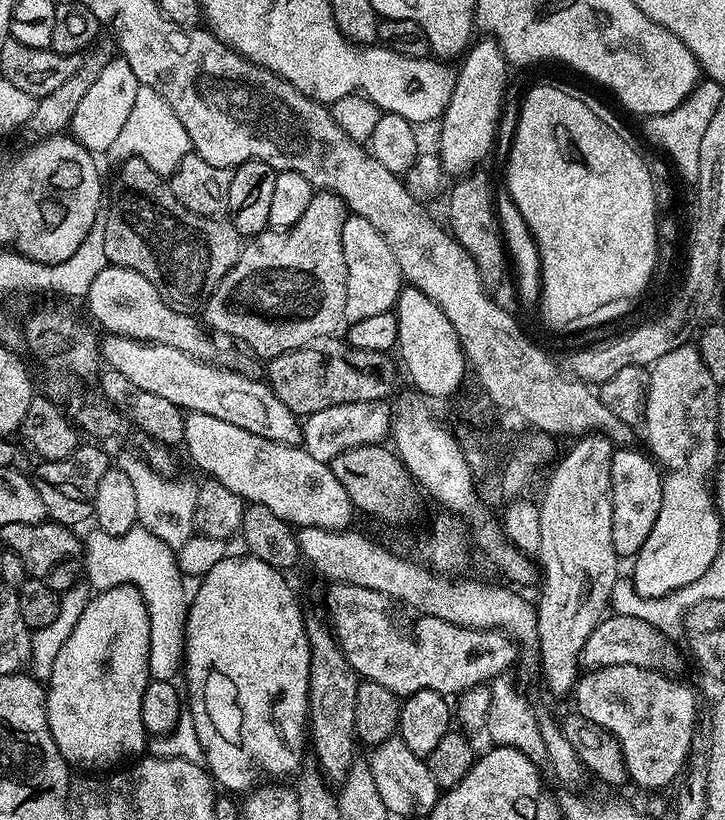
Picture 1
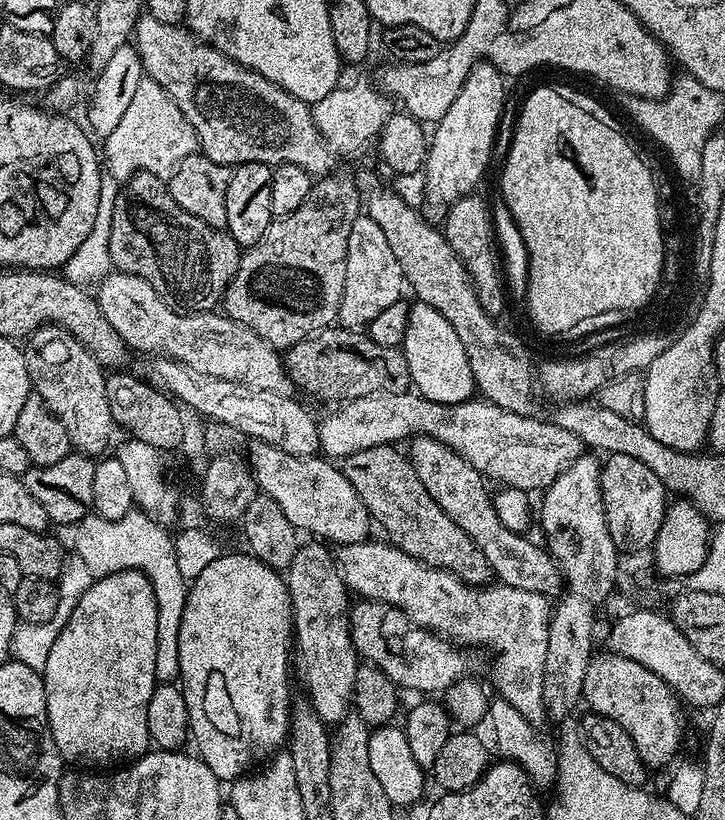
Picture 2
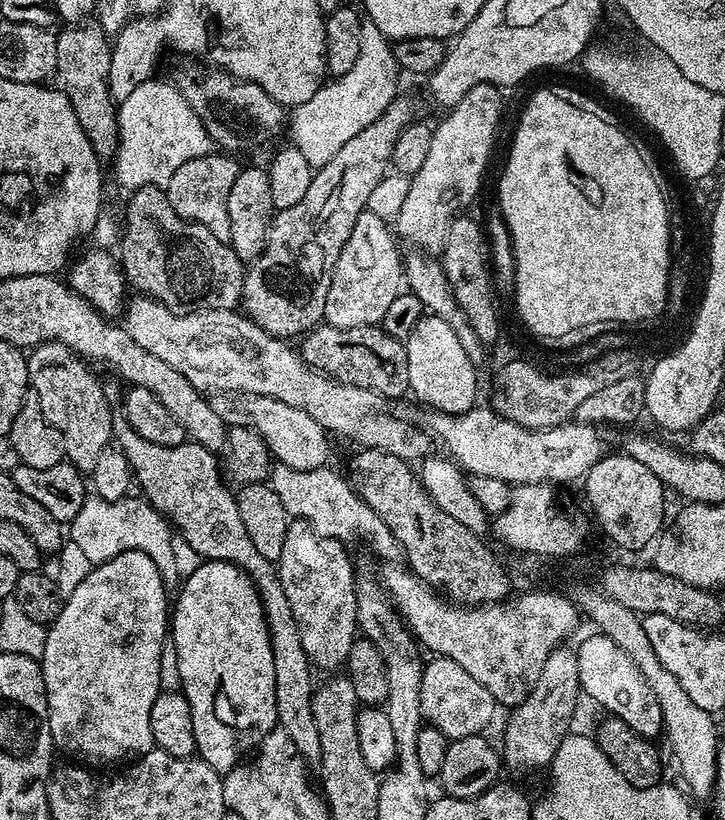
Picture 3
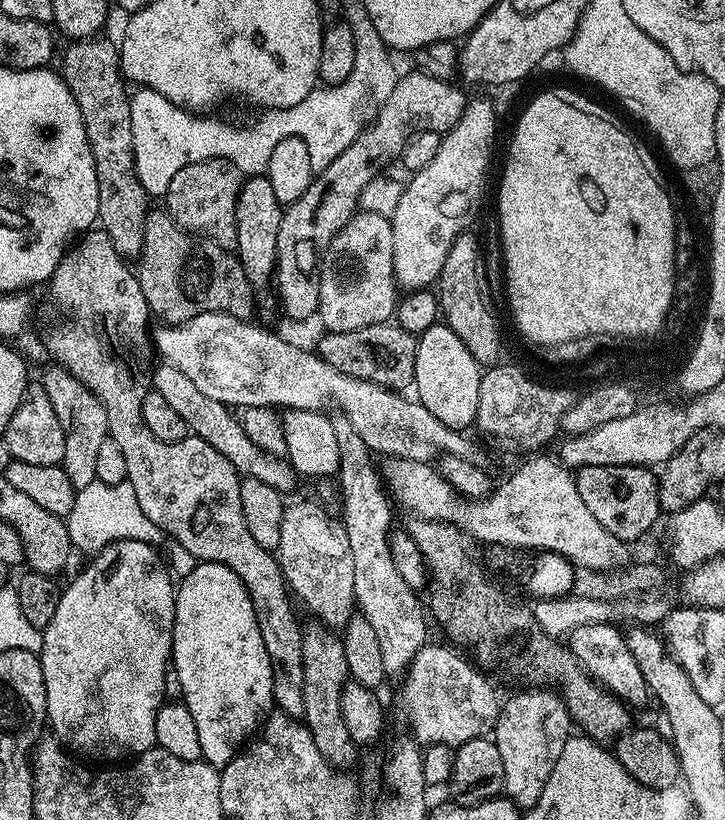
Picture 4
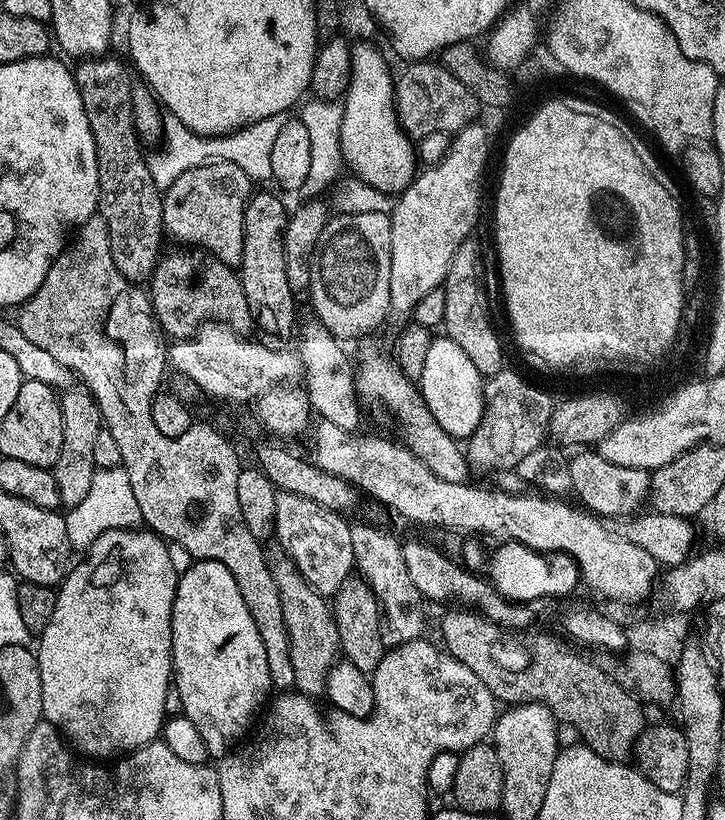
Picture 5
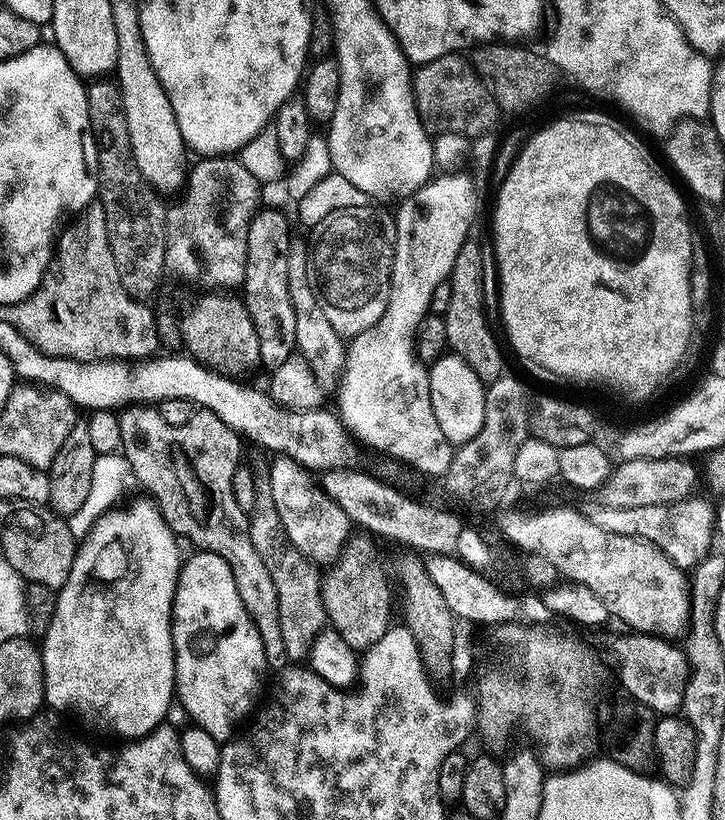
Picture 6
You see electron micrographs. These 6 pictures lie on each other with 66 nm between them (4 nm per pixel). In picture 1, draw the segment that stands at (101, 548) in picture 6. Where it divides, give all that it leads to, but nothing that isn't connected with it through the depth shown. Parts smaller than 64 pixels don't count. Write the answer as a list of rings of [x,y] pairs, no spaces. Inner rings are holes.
[[[133,584],[97,591],[82,610],[82,618],[74,622],[70,638],[66,638],[62,650],[58,650],[58,658],[54,658],[52,673],[46,681],[50,734],[62,758],[73,769],[85,768],[88,771],[85,773],[88,774],[104,774],[109,770],[119,769],[133,758],[145,755],[146,733],[142,726],[142,694],[146,694],[150,679],[149,654],[150,614],[146,614],[146,602],[142,602],[140,591]]]

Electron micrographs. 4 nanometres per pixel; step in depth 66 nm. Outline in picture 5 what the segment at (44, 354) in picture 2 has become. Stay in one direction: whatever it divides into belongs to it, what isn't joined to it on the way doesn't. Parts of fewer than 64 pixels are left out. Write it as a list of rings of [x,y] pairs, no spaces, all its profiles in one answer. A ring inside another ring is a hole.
[[[73,386],[59,393],[62,406],[62,454],[51,468],[54,480],[58,482],[61,505],[65,509],[78,506],[82,498],[90,491],[90,482],[94,482],[97,466],[94,462],[94,441],[98,439],[102,427],[100,408],[91,392],[83,387]]]

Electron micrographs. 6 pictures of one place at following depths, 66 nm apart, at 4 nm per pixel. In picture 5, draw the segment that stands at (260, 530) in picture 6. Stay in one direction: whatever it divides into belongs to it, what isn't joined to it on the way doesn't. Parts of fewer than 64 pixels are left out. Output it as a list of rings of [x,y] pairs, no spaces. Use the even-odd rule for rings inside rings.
[[[269,547],[266,555],[270,574],[274,574],[274,584],[278,586],[278,598],[282,598],[282,616],[286,618],[286,630],[290,638],[290,662],[294,665],[296,688],[305,696],[320,698],[328,687],[328,675],[333,664],[341,655],[338,626],[329,601],[318,595],[302,578],[298,566],[294,566],[283,548]]]

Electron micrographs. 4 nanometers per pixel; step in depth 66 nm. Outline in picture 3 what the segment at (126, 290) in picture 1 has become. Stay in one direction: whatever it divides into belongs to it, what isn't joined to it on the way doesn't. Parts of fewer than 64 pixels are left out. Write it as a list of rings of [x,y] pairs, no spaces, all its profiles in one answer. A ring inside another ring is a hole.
[[[136,294],[127,301],[123,309],[123,327],[127,328],[130,338],[142,346],[142,350],[150,350],[162,362],[170,362],[178,374],[182,374],[194,387],[205,394],[223,394],[225,392],[241,392],[242,394],[262,394],[270,398],[278,398],[278,402],[286,402],[286,406],[298,406],[298,410],[306,410],[314,422],[318,422],[329,433],[337,432],[348,440],[357,440],[362,448],[380,449],[398,456],[407,462],[418,462],[431,455],[434,445],[433,437],[425,431],[413,432],[405,424],[392,418],[388,412],[389,401],[385,396],[372,389],[344,384],[332,376],[311,368],[295,347],[292,348],[287,339],[272,336],[262,326],[249,320],[243,311],[230,308],[215,308],[201,312],[171,312],[165,304],[143,294]]]

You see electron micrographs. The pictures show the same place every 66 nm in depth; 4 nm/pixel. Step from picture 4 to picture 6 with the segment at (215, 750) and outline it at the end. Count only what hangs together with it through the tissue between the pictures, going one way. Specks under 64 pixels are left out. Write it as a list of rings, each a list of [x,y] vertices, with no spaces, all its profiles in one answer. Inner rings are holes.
[[[196,550],[181,563],[172,602],[172,645],[176,655],[175,695],[188,711],[189,721],[195,727],[206,730],[206,734],[215,740],[223,742],[232,739],[237,729],[245,723],[244,715],[248,711],[251,713],[261,699],[260,683],[266,673],[266,661],[262,638],[258,638],[258,630],[238,598],[234,574],[218,554]]]

